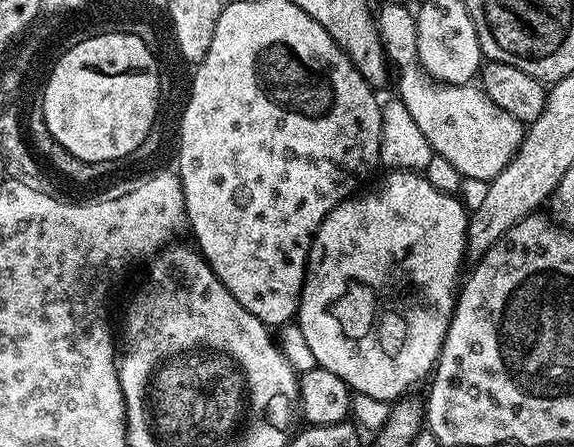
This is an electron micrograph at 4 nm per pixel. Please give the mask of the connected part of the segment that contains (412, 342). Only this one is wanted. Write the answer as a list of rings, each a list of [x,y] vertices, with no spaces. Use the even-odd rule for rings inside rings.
[[[390,171],[387,177],[375,187],[371,193],[363,197],[351,195],[341,201],[330,214],[320,223],[310,245],[310,260],[306,267],[306,281],[302,284],[302,303],[296,318],[296,324],[302,329],[308,345],[312,347],[317,364],[321,368],[340,375],[355,394],[370,396],[372,399],[393,403],[405,398],[413,385],[429,378],[435,372],[442,346],[446,344],[446,332],[450,329],[450,321],[454,318],[456,306],[456,290],[460,285],[458,272],[462,269],[462,256],[468,253],[466,243],[466,227],[468,224],[468,210],[457,196],[440,191],[418,171]]]

